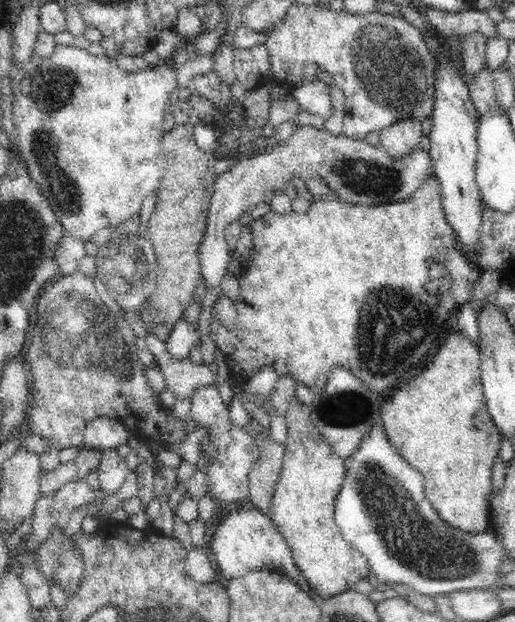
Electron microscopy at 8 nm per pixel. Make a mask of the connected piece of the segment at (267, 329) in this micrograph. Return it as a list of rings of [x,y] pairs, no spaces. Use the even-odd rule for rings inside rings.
[[[434,174],[429,176],[413,194],[399,202],[393,201],[391,204],[385,203],[379,206],[355,204],[339,197],[337,191],[330,190],[325,196],[315,196],[313,202],[310,203],[309,210],[305,213],[292,211],[289,214],[279,214],[271,210],[263,217],[251,222],[249,228],[253,238],[253,252],[251,252],[249,263],[243,264],[243,272],[239,272],[239,296],[235,298],[235,302],[232,302],[237,312],[235,322],[232,327],[225,327],[219,321],[219,317],[213,314],[208,330],[208,335],[221,352],[225,352],[237,366],[241,366],[243,374],[239,374],[239,378],[243,380],[253,378],[261,368],[268,366],[275,370],[278,376],[291,374],[297,379],[297,382],[319,393],[325,388],[331,369],[343,367],[357,375],[373,392],[389,390],[399,382],[403,374],[411,372],[417,364],[423,362],[425,356],[429,356],[429,352],[435,346],[435,338],[441,338],[447,332],[449,328],[447,320],[454,316],[455,310],[461,304],[469,303],[472,300],[475,284],[481,278],[482,270],[471,263],[471,259],[463,251],[458,234],[455,233],[453,225],[445,216],[441,185]],[[440,271],[451,274],[449,290],[439,290],[437,286],[437,275]]]

